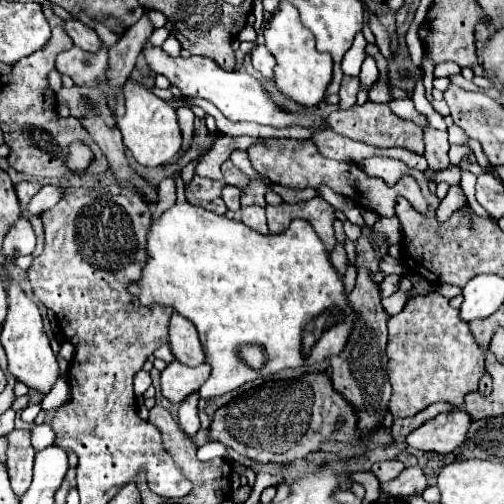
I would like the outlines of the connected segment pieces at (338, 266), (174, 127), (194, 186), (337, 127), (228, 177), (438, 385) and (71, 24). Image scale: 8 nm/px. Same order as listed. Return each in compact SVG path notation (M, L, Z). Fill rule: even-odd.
M337 242L330 253L330 261L338 274L343 278L349 267L349 260L342 244Z
M126 81L122 93L126 97L126 113L124 113L124 117L118 119L118 127L122 131L124 145L132 151L134 159L146 167L158 167L164 161L168 161L170 157L174 157L182 145L182 135L180 135L180 127L176 121L176 111L172 107L168 107L152 91L144 89L140 83Z
M194 177L192 183L186 187L186 199L190 203L202 205L208 211L214 213L226 213L226 203L222 201L222 191L224 181L214 181L214 179L204 179L204 177Z
M366 101L364 105L352 107L348 111L330 113L328 123L330 123L332 131L336 131L344 137L350 137L354 141L362 141L362 143L372 145L372 147L404 147L404 149L418 153L418 155L424 153L424 133L422 133L422 129L416 123L406 121L406 119L398 117L396 113L392 113L388 105Z
M230 159L224 161L222 173L224 173L224 181L226 181L228 185L234 185L234 187L238 187L238 189L244 189L244 187L248 185L248 177L246 177L238 167L234 167Z
M438 291L420 295L406 303L406 307L388 319L388 375L392 383L390 413L396 417L414 417L436 401L446 401L462 407L466 393L478 389L478 381L484 373L484 351L474 343L468 323L458 317L458 309L448 305L448 299Z
M66 21L66 33L72 37L74 45L82 47L84 51L94 53L94 51L98 51L98 47L102 47L102 41L98 39L98 35L78 21Z

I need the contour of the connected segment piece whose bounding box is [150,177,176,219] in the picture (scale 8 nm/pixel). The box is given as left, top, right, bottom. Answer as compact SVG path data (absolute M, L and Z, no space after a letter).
M170 177L162 179L160 185L158 185L158 205L152 205L150 211L152 211L152 219L158 219L158 215L168 209L170 205L174 205L176 201L176 185Z

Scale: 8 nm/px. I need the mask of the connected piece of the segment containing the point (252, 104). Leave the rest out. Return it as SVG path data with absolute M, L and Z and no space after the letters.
M146 41L144 49L142 49L148 67L154 73L160 73L164 77L170 79L172 85L176 85L182 95L194 95L194 97L202 97L210 103L214 103L224 117L228 117L230 121L256 121L262 125L272 125L272 127L288 127L288 125L320 125L324 123L318 117L298 117L298 115L290 115L286 111L282 111L280 107L276 107L276 103L270 99L270 95L262 89L262 85L248 73L244 71L224 71L222 67L218 67L212 59L206 57L170 57L162 51L162 47L154 47L150 41Z

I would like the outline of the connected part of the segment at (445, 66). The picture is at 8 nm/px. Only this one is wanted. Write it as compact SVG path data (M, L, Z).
M452 61L438 63L436 71L434 71L436 77L450 77L450 75L456 75L456 73L460 73L460 67L456 63L452 63Z

